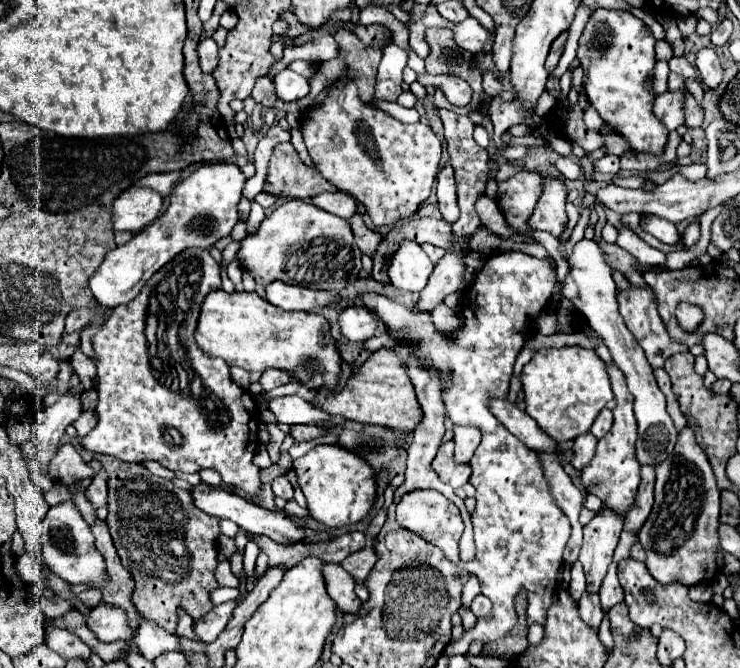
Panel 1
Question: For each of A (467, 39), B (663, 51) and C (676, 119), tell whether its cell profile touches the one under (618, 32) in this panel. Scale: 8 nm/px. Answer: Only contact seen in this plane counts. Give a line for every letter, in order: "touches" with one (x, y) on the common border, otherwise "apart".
A: apart
B: touches (655, 51)
C: touches (657, 116)

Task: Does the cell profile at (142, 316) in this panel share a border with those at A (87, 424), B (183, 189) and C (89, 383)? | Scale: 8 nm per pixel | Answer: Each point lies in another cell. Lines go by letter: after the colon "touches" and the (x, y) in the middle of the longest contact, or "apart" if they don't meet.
A: touches (95, 425)
B: touches (156, 273)
C: touches (96, 373)

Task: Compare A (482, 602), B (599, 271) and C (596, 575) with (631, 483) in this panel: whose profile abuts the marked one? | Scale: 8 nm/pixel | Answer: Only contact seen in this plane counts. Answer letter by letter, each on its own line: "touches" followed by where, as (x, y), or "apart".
A: apart
B: touches (633, 411)
C: touches (615, 510)

